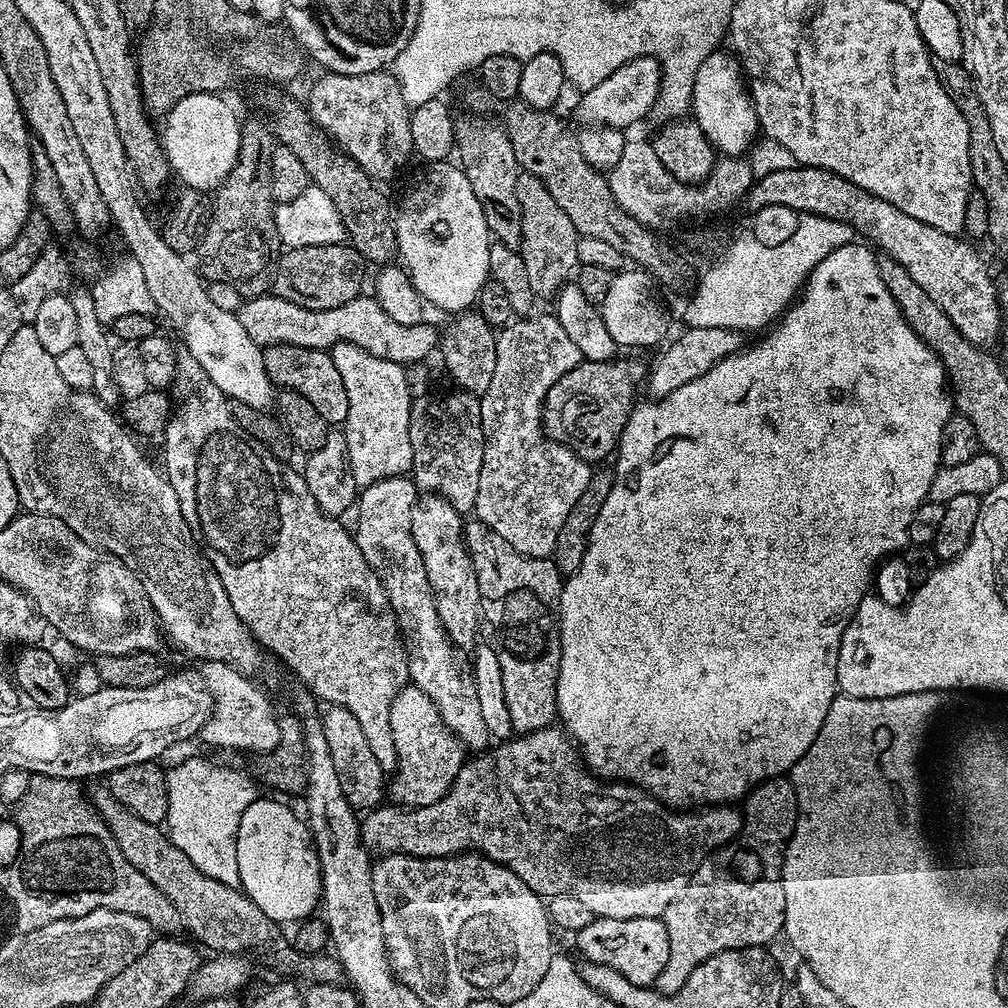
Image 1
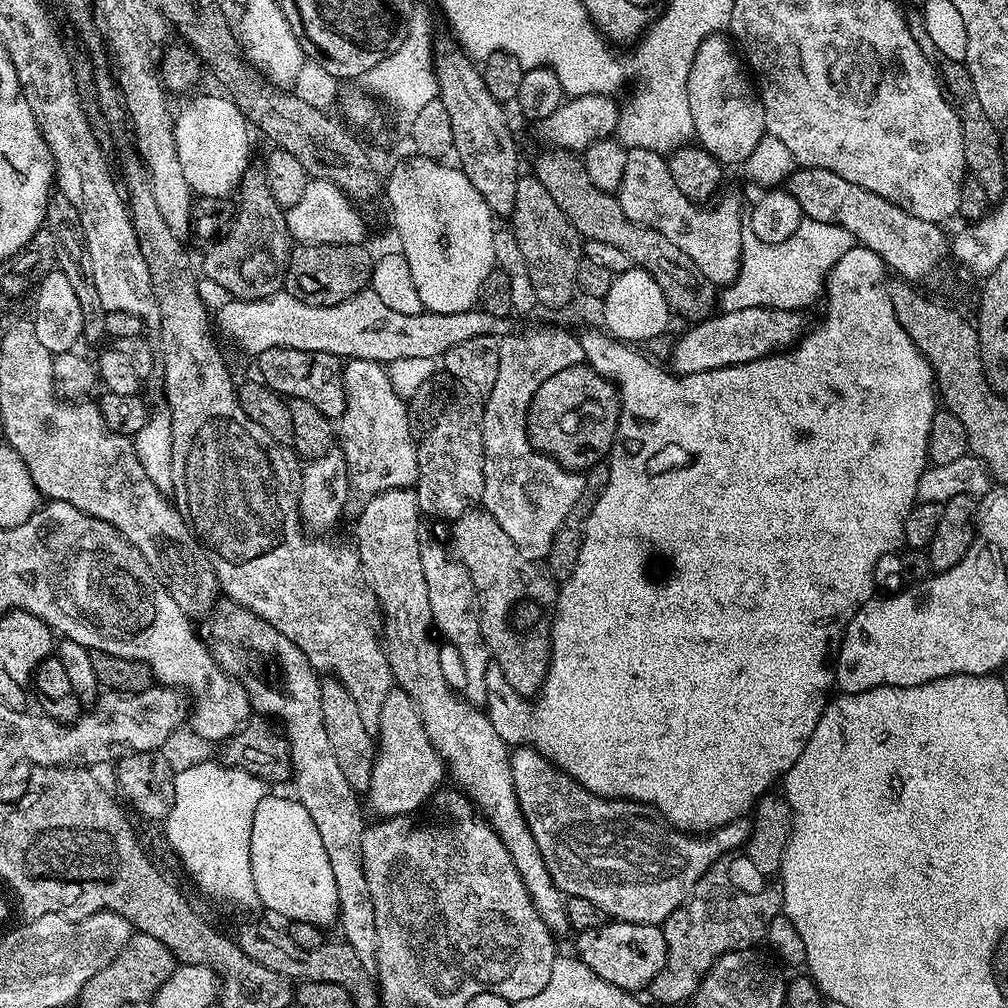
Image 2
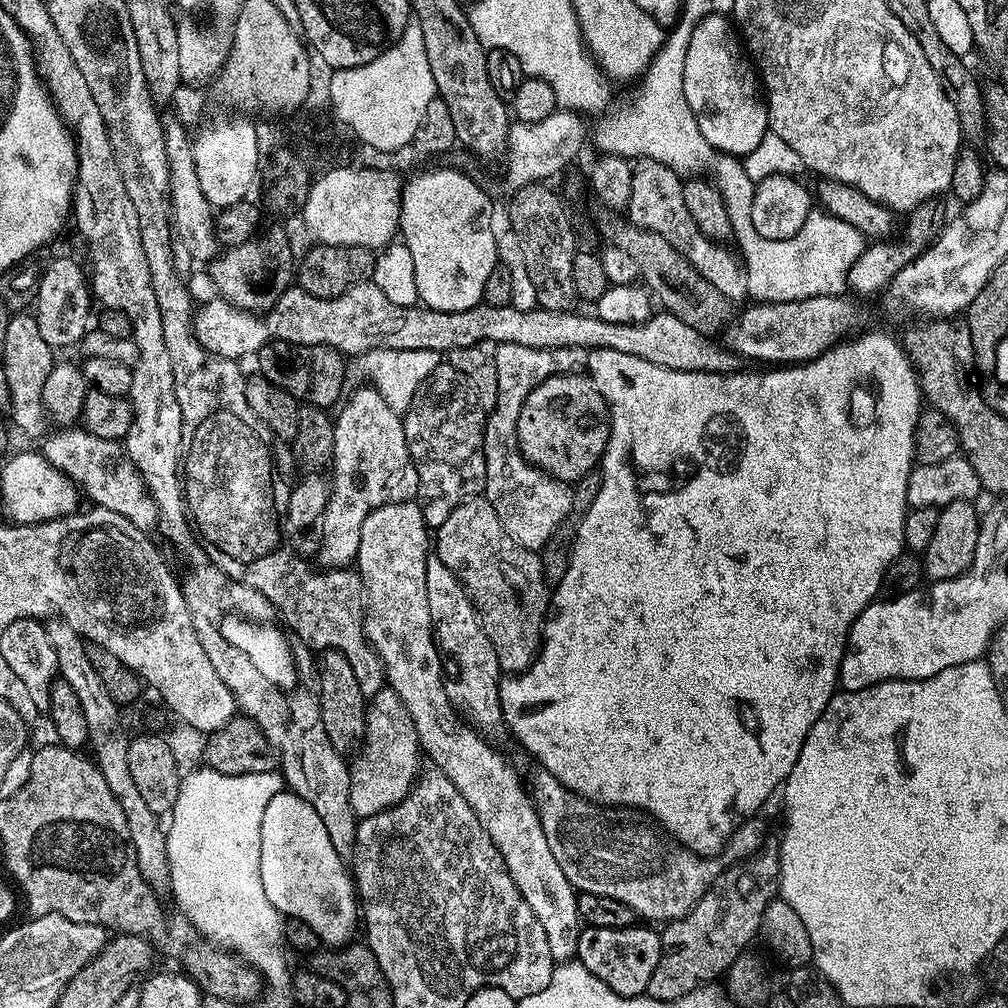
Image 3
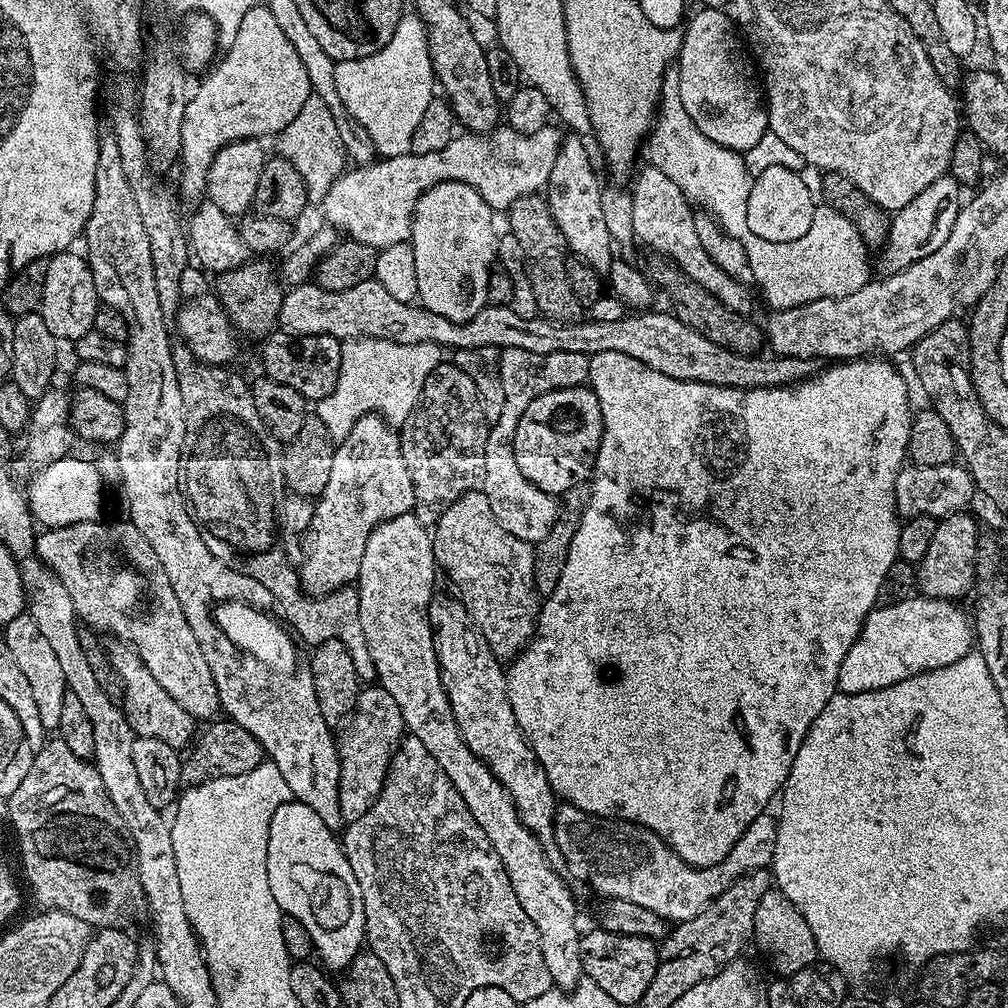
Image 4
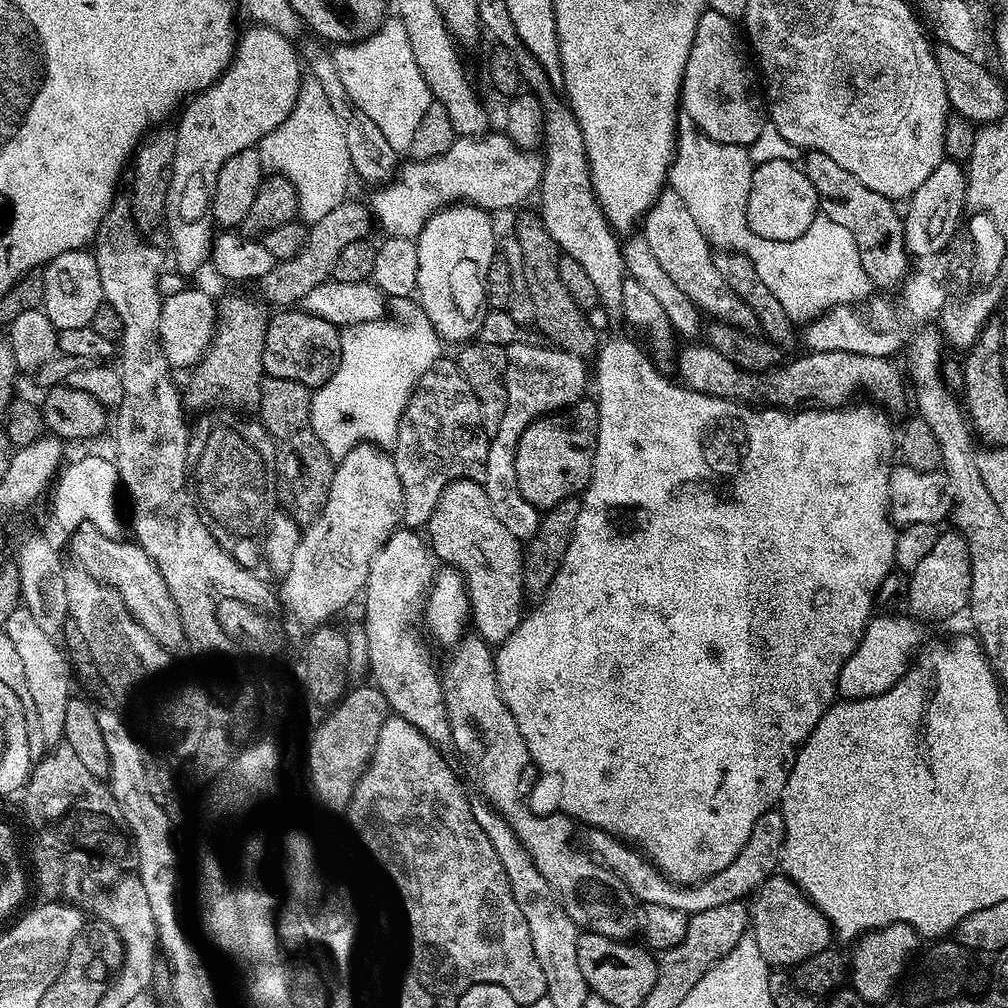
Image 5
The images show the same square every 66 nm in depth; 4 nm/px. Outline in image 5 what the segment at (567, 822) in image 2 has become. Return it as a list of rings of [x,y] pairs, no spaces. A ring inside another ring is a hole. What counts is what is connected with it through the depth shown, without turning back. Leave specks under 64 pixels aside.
[[[770,810],[762,814],[762,818],[754,822],[754,830],[746,846],[738,850],[738,858],[734,858],[734,862],[730,862],[726,870],[706,878],[701,884],[687,886],[673,884],[671,880],[667,880],[643,852],[629,846],[625,841],[599,830],[593,831],[591,835],[593,848],[591,851],[599,857],[608,871],[620,877],[624,887],[636,897],[637,901],[645,905],[657,904],[670,907],[673,910],[686,912],[689,917],[694,917],[702,910],[714,910],[714,906],[726,906],[735,900],[747,901],[759,891],[760,887],[780,868],[780,855],[786,838],[786,822],[779,810]]]

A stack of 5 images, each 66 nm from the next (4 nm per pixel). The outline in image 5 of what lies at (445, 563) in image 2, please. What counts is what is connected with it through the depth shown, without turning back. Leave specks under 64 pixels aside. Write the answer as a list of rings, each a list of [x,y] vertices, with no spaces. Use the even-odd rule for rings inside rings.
[[[465,634],[460,637],[457,644],[451,645],[449,652],[452,653],[448,656],[448,665],[442,668],[442,683],[446,714],[452,735],[450,744],[451,747],[456,747],[456,752],[464,759],[464,764],[468,767],[473,782],[480,787],[479,795],[495,808],[498,815],[506,818],[510,830],[514,830],[514,834],[530,854],[534,866],[538,866],[538,872],[542,874],[542,878],[546,878],[546,882],[550,882],[554,894],[560,899],[560,904],[576,924],[577,929],[597,932],[606,938],[631,941],[635,937],[632,935],[638,932],[636,897],[624,887],[620,877],[608,871],[599,859],[593,858],[587,851],[584,853],[572,848],[574,824],[567,815],[556,811],[557,813],[552,812],[549,816],[539,816],[532,809],[532,783],[535,782],[536,776],[538,777],[538,769],[533,764],[530,750],[518,730],[518,722],[514,722],[514,714],[510,714],[502,694],[498,690],[494,652],[488,641],[475,634]]]

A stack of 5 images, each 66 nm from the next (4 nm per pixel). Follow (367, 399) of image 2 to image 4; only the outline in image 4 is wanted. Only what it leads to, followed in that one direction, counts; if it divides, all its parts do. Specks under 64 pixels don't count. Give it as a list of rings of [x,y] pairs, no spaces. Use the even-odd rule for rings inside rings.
[[[379,414],[358,418],[345,440],[336,444],[326,490],[322,490],[322,494],[315,501],[312,527],[306,536],[308,553],[305,554],[304,561],[298,564],[301,589],[309,596],[327,596],[329,592],[355,585],[362,570],[362,554],[366,554],[366,540],[370,538],[373,530],[398,514],[413,511],[416,505],[416,487],[402,458],[397,429]]]

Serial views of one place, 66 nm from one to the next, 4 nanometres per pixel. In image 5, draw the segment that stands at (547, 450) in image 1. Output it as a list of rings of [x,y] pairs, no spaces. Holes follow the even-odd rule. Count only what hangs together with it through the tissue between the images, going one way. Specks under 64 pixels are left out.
[[[508,412],[508,420],[502,420],[498,434],[494,434],[488,441],[488,457],[484,463],[482,483],[486,494],[490,498],[490,506],[494,506],[494,514],[510,534],[514,534],[521,542],[536,533],[540,525],[541,509],[535,508],[518,490],[518,482],[514,474],[514,458],[516,447],[520,441],[520,433],[532,423],[532,412]]]

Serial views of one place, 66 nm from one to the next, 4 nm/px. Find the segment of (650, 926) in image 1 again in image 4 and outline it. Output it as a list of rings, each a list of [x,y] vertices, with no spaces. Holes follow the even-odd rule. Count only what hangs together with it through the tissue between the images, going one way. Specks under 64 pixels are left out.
[[[599,926],[593,929],[593,932],[585,931],[580,938],[583,975],[602,986],[602,990],[606,990],[606,994],[610,994],[614,1002],[622,1006],[639,1005],[646,994],[646,986],[650,986],[650,978],[654,978],[654,970],[662,959],[657,941],[648,940],[646,937],[610,933]]]

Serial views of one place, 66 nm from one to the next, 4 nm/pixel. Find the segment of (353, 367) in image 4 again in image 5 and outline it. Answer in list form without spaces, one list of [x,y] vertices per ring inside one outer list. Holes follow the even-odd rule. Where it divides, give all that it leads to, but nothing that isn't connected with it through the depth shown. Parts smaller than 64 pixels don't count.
[[[397,299],[395,301],[396,308],[400,311],[400,320],[388,320],[389,318],[381,318],[378,320],[371,320],[370,322],[362,322],[361,324],[347,325],[340,334],[340,361],[334,370],[334,374],[322,387],[315,389],[312,394],[312,419],[310,427],[314,434],[318,434],[318,438],[322,442],[322,446],[326,446],[326,450],[334,458],[345,456],[350,450],[354,450],[354,446],[365,442],[371,442],[377,448],[391,450],[396,446],[396,439],[398,438],[398,422],[402,418],[402,414],[408,405],[408,399],[412,397],[412,391],[416,388],[416,383],[420,380],[422,374],[426,374],[426,370],[430,370],[430,366],[434,366],[434,362],[442,359],[442,341],[440,336],[434,330],[432,323],[426,318],[426,314],[419,306],[414,306],[411,299]]]

